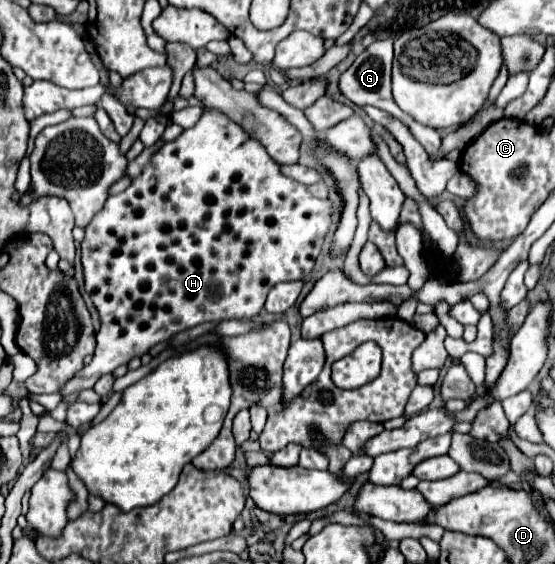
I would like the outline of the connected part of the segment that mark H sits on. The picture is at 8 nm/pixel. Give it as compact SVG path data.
M204 109L204 115L200 117L200 121L182 131L180 137L176 137L172 143L164 143L158 151L152 153L150 161L144 165L142 173L138 177L132 179L130 187L126 187L122 193L112 195L106 199L104 209L92 219L92 223L86 227L86 237L82 241L82 271L84 271L84 289L90 295L98 317L100 317L100 331L96 333L96 353L90 365L86 365L74 379L70 379L64 389L62 395L66 397L72 391L82 391L82 389L92 389L94 383L106 375L112 373L116 367L126 365L130 359L134 357L142 357L144 353L148 353L150 347L170 339L172 335L190 329L194 325L202 325L208 321L224 321L224 319L252 319L254 315L258 315L264 307L266 295L268 291L278 283L278 281L294 281L294 279L304 279L312 267L314 261L324 245L324 235L328 233L330 225L332 225L332 203L328 199L318 199L314 195L308 193L306 185L296 183L290 177L284 177L280 173L280 167L274 163L274 159L270 159L270 155L266 153L266 149L262 149L262 145L254 139L250 139L240 125L236 125L234 121L230 121L226 115L212 111L212 109Z

